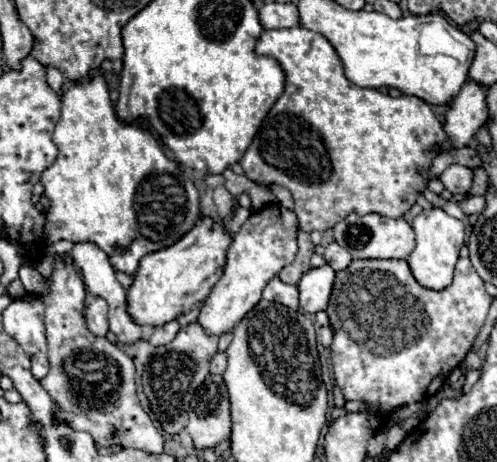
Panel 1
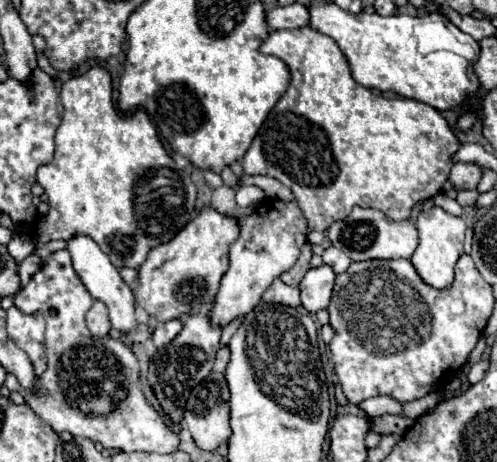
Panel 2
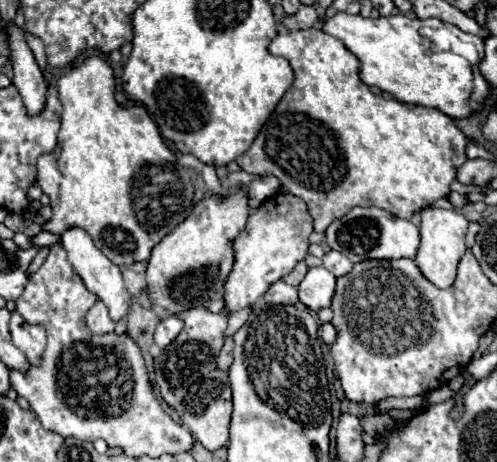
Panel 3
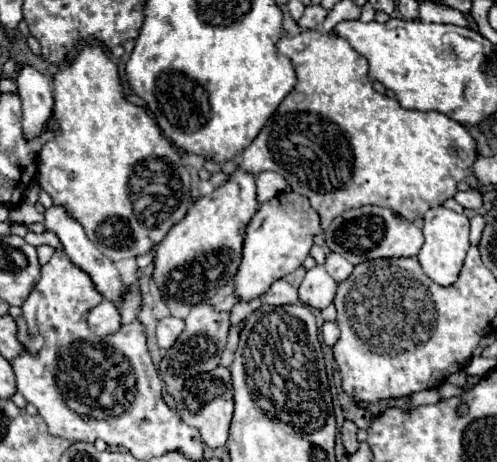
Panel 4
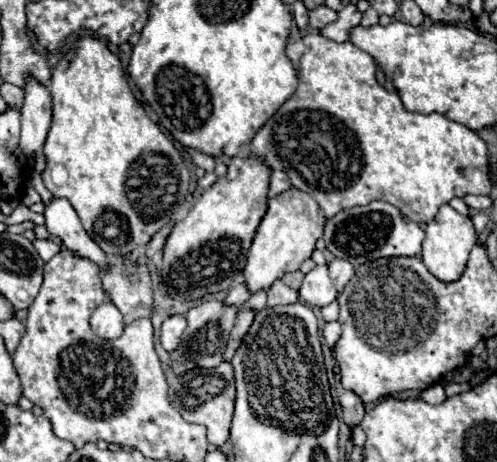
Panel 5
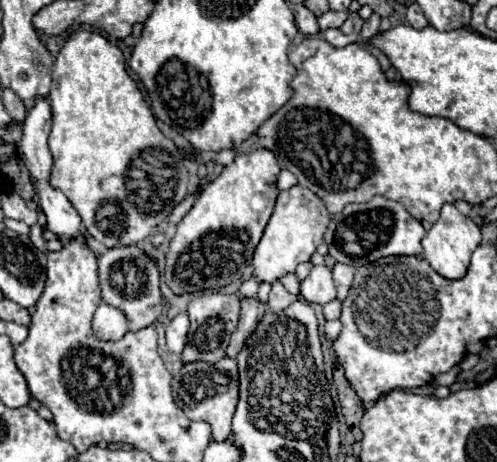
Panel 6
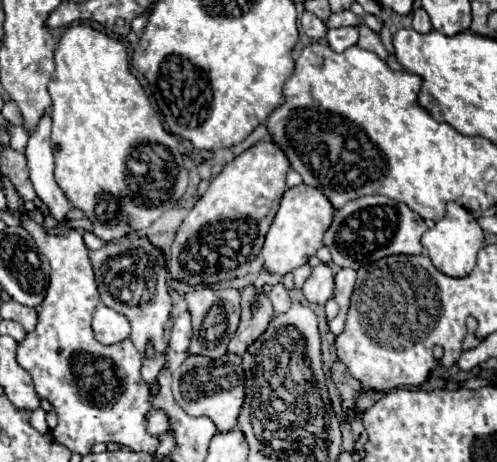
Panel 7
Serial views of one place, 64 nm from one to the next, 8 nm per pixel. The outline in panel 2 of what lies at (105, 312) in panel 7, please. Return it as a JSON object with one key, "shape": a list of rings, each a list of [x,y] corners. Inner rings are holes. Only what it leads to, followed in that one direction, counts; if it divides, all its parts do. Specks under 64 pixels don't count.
{"shape":[[[94,300],[92,308],[88,310],[86,314],[86,324],[88,324],[88,330],[94,334],[94,336],[106,336],[110,332],[110,320],[108,320],[108,308],[104,302],[100,300]]]}

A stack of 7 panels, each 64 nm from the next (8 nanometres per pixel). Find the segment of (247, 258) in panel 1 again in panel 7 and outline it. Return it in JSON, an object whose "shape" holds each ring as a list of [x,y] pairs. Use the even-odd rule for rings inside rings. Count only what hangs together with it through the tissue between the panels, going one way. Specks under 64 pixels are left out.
{"shape":[[[306,184],[288,188],[280,200],[280,208],[270,224],[264,246],[260,250],[264,270],[270,274],[288,274],[294,272],[298,266],[306,264],[308,258],[314,256],[316,250],[322,246],[322,238],[332,224],[332,216],[334,208],[332,204],[328,204],[328,198],[318,188],[308,188]]]}

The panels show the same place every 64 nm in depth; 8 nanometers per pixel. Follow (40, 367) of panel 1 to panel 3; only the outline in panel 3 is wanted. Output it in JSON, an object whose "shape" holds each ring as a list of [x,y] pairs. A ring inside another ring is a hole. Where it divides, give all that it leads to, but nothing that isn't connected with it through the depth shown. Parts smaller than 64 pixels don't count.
{"shape":[[[14,310],[10,318],[10,336],[16,348],[20,348],[32,366],[42,364],[42,352],[46,348],[46,332],[40,324],[28,324],[22,316]]]}

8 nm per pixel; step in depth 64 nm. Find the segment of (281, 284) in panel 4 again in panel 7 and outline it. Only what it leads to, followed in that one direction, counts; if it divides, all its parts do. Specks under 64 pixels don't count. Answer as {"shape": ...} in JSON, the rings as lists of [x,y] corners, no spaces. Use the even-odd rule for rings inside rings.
{"shape":[[[274,284],[268,298],[270,298],[276,314],[282,314],[282,312],[286,312],[290,308],[290,292],[282,284]]]}

